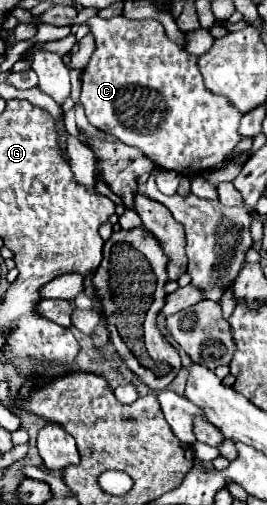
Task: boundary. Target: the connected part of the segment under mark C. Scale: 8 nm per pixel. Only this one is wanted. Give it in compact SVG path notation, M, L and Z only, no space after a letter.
M95 16L89 20L89 26L97 48L83 68L81 104L85 108L87 120L93 126L115 136L127 146L139 148L157 166L173 170L181 176L193 176L195 172L203 174L205 170L227 160L229 152L241 140L239 120L243 114L229 102L229 98L217 96L205 88L197 66L197 56L169 40L161 22L157 20L131 20L127 16L105 20Z

